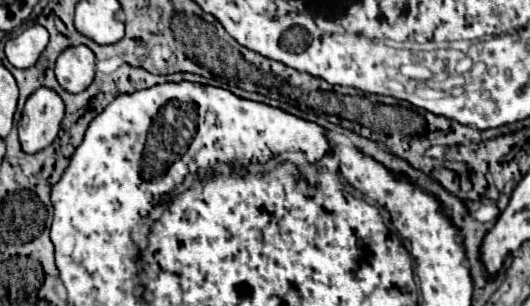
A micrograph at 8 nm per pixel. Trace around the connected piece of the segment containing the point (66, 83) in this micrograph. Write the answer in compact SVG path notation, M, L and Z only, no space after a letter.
M70 46L56 60L56 78L68 92L82 92L94 80L94 52L88 46Z

